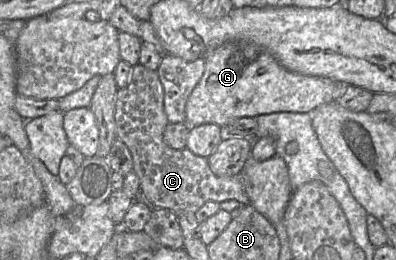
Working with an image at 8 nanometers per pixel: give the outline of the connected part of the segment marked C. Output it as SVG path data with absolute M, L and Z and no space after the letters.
M141 64L132 66L127 86L118 88L115 105L116 137L128 147L133 170L140 180L141 193L152 208L167 208L176 215L199 210L207 201L221 203L237 200L250 204L241 172L234 176L215 175L208 158L192 153L187 147L176 150L163 140L168 119L164 111L164 89L157 71Z

